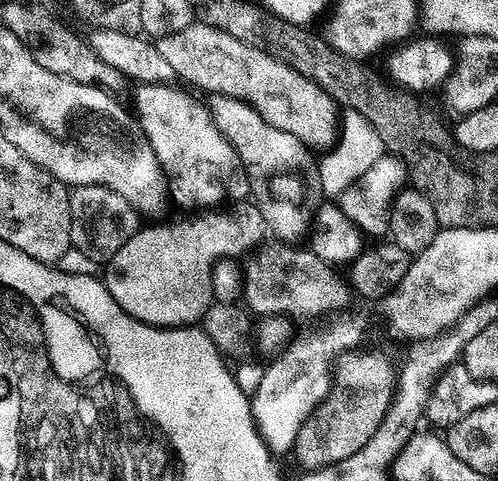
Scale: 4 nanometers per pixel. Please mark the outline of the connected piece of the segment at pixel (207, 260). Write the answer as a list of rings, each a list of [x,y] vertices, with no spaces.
[[[241,202],[230,212],[225,210],[205,210],[193,214],[190,220],[182,224],[167,224],[155,228],[141,226],[133,238],[109,261],[103,283],[106,290],[119,302],[119,306],[127,314],[134,316],[144,324],[154,324],[157,328],[185,329],[197,326],[204,321],[215,299],[212,290],[212,272],[218,260],[229,257],[241,258],[244,252],[252,253],[262,247],[267,236],[265,219],[258,210],[256,203]]]

